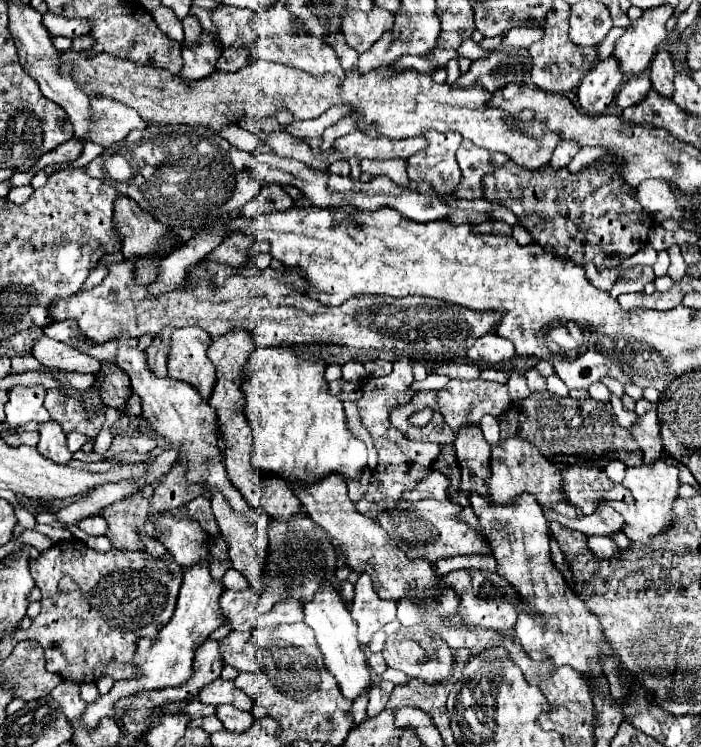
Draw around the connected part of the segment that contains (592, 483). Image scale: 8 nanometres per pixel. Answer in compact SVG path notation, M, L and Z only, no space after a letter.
M565 466L565 494L583 514L595 514L599 500L631 502L631 492L607 478L599 466Z

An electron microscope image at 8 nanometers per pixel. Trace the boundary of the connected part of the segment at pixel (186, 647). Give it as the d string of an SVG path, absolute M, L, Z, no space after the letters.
M209 560L197 562L189 568L185 568L183 574L183 584L179 590L179 598L177 598L177 608L173 612L173 618L167 626L163 626L163 630L159 632L159 636L155 640L147 640L141 638L137 642L137 652L135 652L135 666L141 668L143 676L137 676L133 680L121 680L115 682L113 690L105 696L101 696L99 702L89 704L81 722L93 730L99 724L99 718L109 716L115 722L121 722L121 714L115 710L115 702L119 698L143 692L143 690L157 690L157 688L167 688L167 686L181 686L183 682L189 680L191 670L193 670L193 658L195 658L195 650L205 642L205 638L217 630L223 624L223 612L219 608L219 598L223 594L223 584L213 580L211 572L209 572Z

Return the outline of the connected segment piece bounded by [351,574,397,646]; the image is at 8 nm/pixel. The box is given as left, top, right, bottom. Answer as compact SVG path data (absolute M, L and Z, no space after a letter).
M361 574L355 584L355 598L351 602L351 616L357 622L357 639L361 645L368 645L371 637L387 622L395 620L397 600L383 600L373 588L369 574Z

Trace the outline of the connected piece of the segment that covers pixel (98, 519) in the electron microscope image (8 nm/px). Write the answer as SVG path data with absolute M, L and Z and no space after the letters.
M95 514L95 516L91 516L91 518L83 518L83 520L79 520L77 526L79 526L81 530L85 530L87 534L91 534L91 536L105 534L105 530L107 530L107 522L105 522L105 518L103 518L101 514Z

